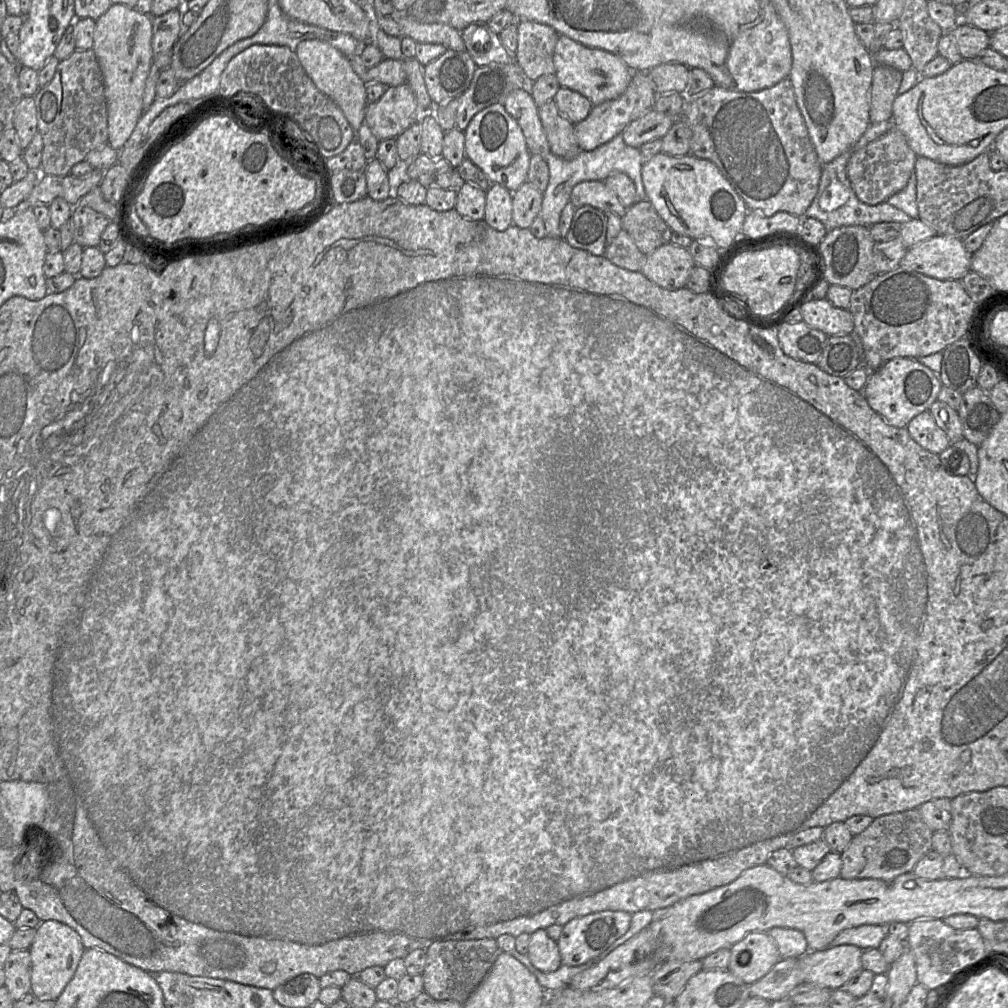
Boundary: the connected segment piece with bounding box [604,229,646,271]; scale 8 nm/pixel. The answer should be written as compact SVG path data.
M624 229L613 239L604 255L616 266L630 271L640 271L646 256Z

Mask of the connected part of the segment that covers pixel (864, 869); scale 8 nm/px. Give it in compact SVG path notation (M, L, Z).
M917 809L877 817L864 831L854 835L847 848L841 853L840 877L890 881L901 874L911 872L916 863L932 850L933 833Z

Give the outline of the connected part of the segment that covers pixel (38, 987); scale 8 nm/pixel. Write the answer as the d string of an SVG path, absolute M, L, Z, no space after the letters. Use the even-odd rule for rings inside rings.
M56 920L40 921L29 948L31 956L30 993L42 1000L55 1001L73 977L84 950L80 936L68 925Z

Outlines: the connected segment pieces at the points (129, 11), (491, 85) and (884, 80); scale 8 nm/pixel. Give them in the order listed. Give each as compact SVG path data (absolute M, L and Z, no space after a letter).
M112 4L96 21L92 50L103 75L108 144L116 151L123 148L143 115L145 84L154 58L151 40L152 17L135 8Z
M515 60L507 64L490 63L485 66L477 66L469 87L450 102L435 106L434 114L444 132L453 129L464 131L478 112L496 103L504 104L505 99L513 90L524 89L531 93L534 82Z
M875 64L869 94L870 124L892 121L893 102L898 95L903 72L890 66Z

